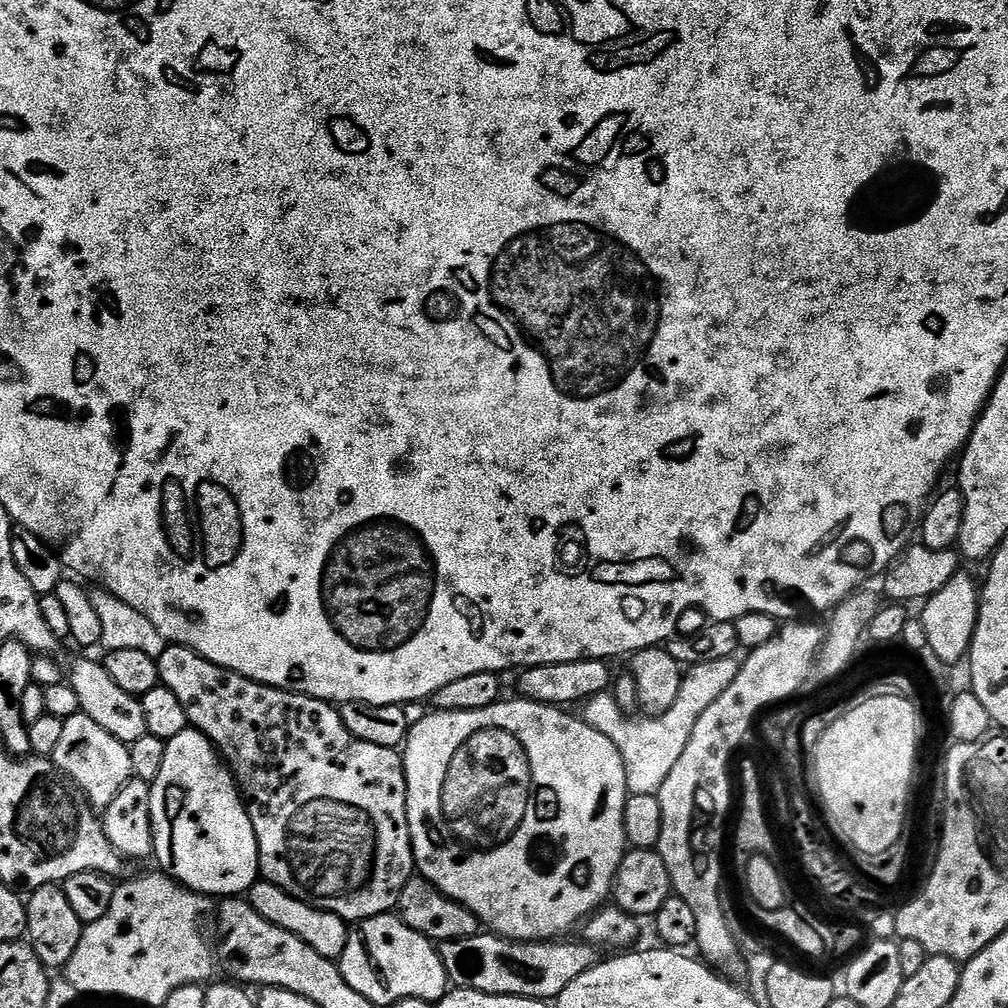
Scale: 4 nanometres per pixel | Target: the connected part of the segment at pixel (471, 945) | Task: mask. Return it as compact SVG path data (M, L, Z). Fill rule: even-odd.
M495 934L467 936L461 940L439 941L442 966L446 966L449 981L457 988L478 990L482 994L498 994L514 998L534 998L554 1002L578 978L586 974L602 956L597 945L583 939L508 940Z

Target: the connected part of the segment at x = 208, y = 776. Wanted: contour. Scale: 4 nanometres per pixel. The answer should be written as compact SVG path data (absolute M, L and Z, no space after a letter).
M189 727L166 743L166 758L158 778L152 783L152 851L154 860L167 875L186 888L209 898L240 898L250 891L260 876L260 855L250 814L240 797L236 780L216 748L202 733Z

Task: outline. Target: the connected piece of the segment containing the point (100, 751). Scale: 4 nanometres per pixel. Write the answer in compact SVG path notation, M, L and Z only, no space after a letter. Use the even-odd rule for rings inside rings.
M83 714L64 721L58 747L54 749L50 759L97 810L108 808L118 795L118 790L122 790L122 786L126 786L126 782L133 779L128 745L114 738L114 734L106 734L106 730L102 730L102 726L94 722L94 718Z

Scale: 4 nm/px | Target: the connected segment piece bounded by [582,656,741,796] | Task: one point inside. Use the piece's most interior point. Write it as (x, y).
(650, 748)

